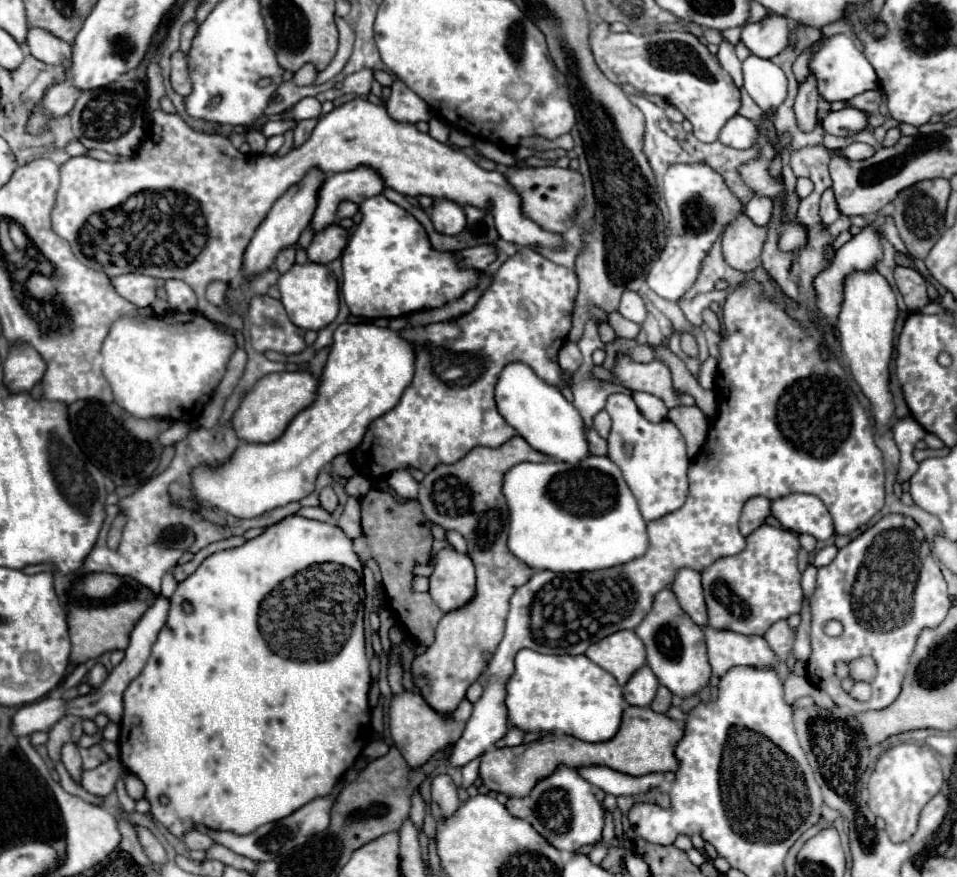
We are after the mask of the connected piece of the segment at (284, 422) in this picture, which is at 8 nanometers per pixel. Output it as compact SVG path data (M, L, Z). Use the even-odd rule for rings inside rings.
M285 371L271 373L259 379L257 387L245 395L239 409L233 415L233 427L241 441L247 443L271 443L279 439L297 413L307 409L315 401L319 379L309 371Z

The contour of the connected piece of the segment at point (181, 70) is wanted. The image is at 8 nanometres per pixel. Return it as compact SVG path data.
M179 51L171 55L171 85L179 95L187 95L191 91L191 81L187 77L187 59Z

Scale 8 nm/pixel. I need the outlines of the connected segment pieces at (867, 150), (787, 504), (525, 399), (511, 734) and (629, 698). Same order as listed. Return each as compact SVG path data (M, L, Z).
M851 143L843 149L837 151L837 155L849 159L849 161L861 161L861 159L867 159L875 153L875 149L871 145L865 145L865 143Z
M791 493L771 501L771 515L789 531L809 533L815 539L829 539L833 535L833 521L823 505L823 501L815 495L807 493Z
M513 361L503 367L495 385L495 403L501 417L537 451L565 463L577 463L589 455L585 425L579 411L561 395L561 391L543 381L529 365Z
M511 727L509 731L507 731L507 735L503 737L503 739L499 739L493 747L515 747L515 745L521 745L523 743L523 733L519 733L519 729L515 729L515 727Z
M643 665L639 671L635 671L631 675L631 679L625 683L623 687L623 697L629 705L639 705L639 707L647 707L653 697L655 697L655 691L659 687L659 681L655 677L655 673Z

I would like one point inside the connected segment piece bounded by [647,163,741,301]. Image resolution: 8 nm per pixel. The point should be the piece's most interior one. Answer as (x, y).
(700, 206)

